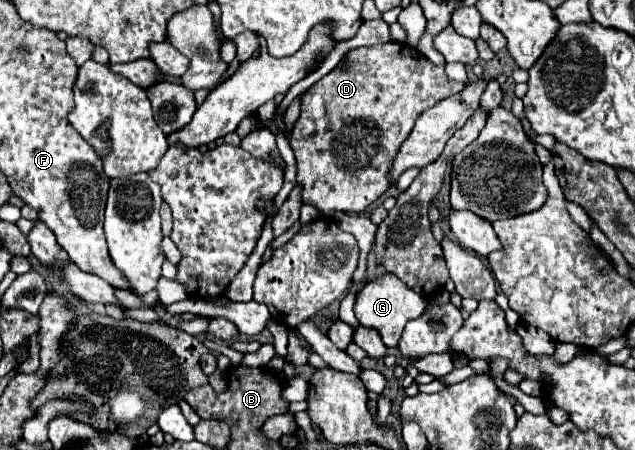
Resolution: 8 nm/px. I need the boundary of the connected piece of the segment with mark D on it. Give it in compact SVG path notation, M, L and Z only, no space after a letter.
M399 42L355 48L345 54L345 68L335 66L301 98L301 116L291 134L291 146L297 158L297 182L303 186L303 202L317 206L323 214L363 212L389 188L389 168L399 146L409 138L421 112L439 100L463 90L463 84L451 82L441 66L433 66L415 48Z

